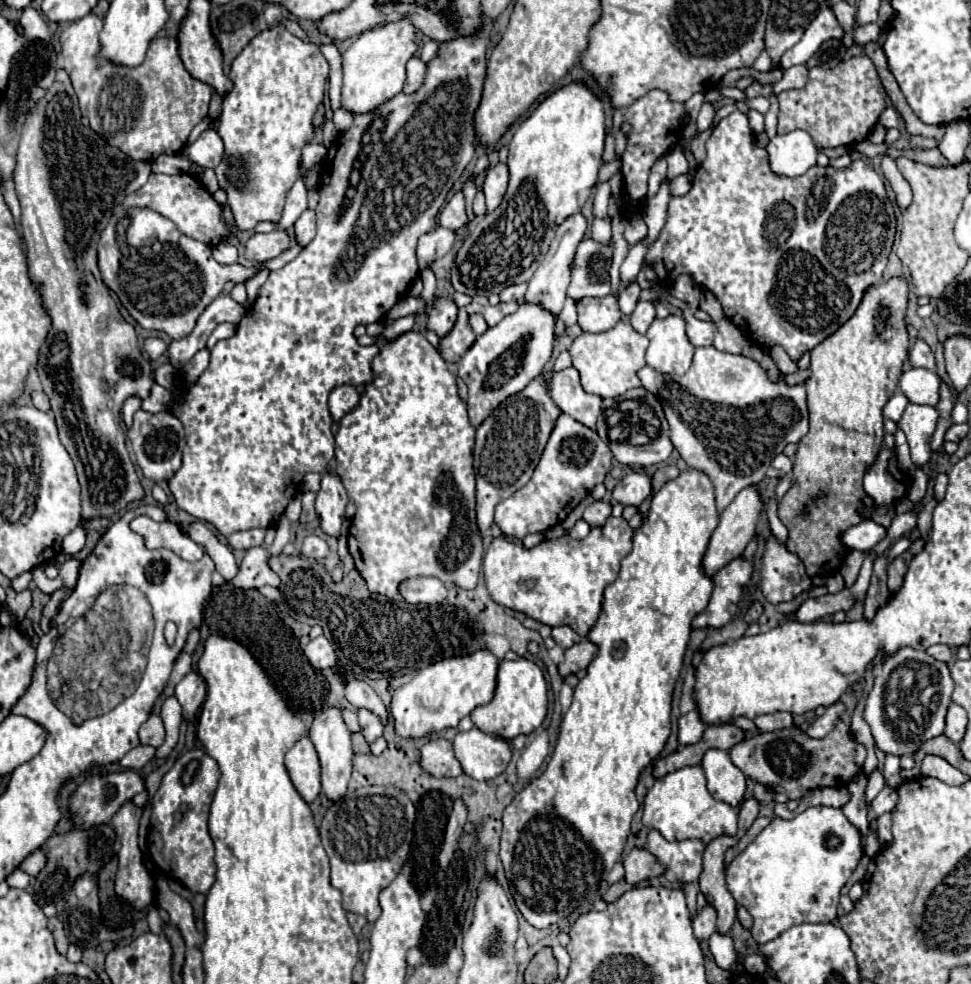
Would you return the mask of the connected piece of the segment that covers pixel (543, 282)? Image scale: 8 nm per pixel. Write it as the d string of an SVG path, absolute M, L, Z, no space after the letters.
M577 212L573 216L569 216L563 224L557 226L557 236L555 240L551 242L549 246L549 252L547 256L543 258L543 262L539 264L537 272L533 274L533 278L529 280L529 290L525 294L525 300L527 302L535 302L535 304L543 304L547 310L551 310L551 314L559 316L561 308L563 308L563 302L565 302L565 290L569 286L569 278L571 278L571 264L573 264L573 258L575 258L575 250L577 250L577 244L583 240L587 232L587 218Z

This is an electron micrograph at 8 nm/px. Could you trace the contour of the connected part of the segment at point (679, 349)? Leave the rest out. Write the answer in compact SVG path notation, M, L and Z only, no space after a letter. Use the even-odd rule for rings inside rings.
M671 314L665 320L655 320L647 330L647 366L661 374L683 376L693 358L693 346L685 334L685 320Z

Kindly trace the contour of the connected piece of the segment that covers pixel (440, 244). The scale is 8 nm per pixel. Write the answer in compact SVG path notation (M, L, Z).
M441 226L431 230L429 234L423 234L417 244L419 270L429 268L429 264L433 262L433 254L435 258L443 258L453 248L453 242L455 242L455 232Z

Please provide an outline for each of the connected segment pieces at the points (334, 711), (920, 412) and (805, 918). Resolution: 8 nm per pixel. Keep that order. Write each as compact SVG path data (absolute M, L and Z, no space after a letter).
M325 706L325 710L317 712L309 738L315 744L321 760L321 796L325 796L329 802L339 802L347 794L347 784L351 778L351 760L353 760L351 732L347 730L341 718L341 710L333 706Z
M909 404L897 422L897 426L905 432L909 448L911 448L911 460L915 466L923 466L931 458L931 436L937 426L937 410L933 406L919 406Z
M811 806L793 820L773 818L773 822L727 868L727 888L735 902L745 906L753 918L753 940L757 944L765 944L795 924L835 922L841 888L847 884L861 856L859 830L847 820L843 810L831 806Z

